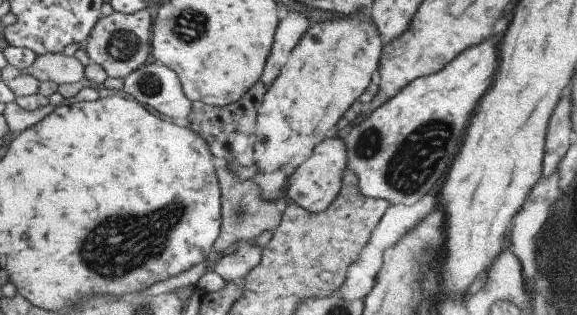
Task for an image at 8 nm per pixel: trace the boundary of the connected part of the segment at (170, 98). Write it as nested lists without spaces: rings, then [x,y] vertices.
[[[159,61],[131,73],[125,79],[123,91],[159,115],[171,119],[189,119],[193,115],[193,101],[185,95],[181,75]]]

